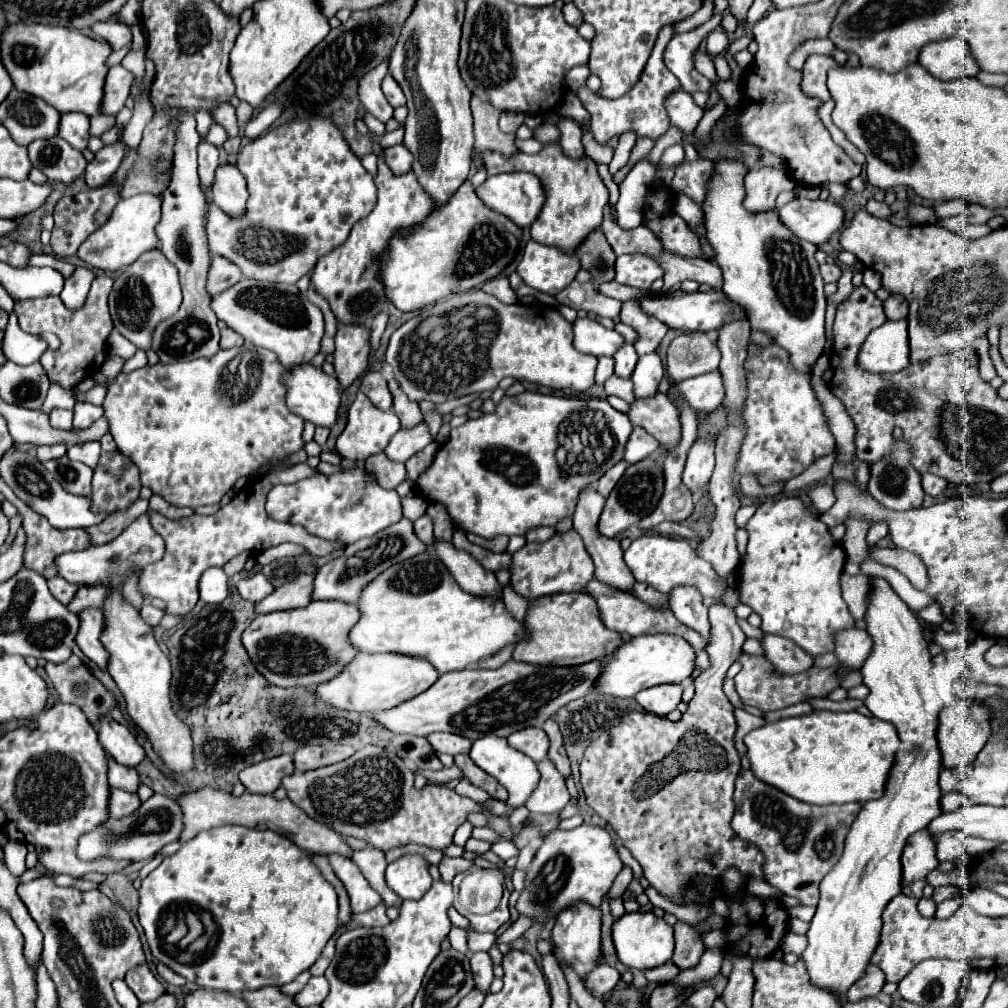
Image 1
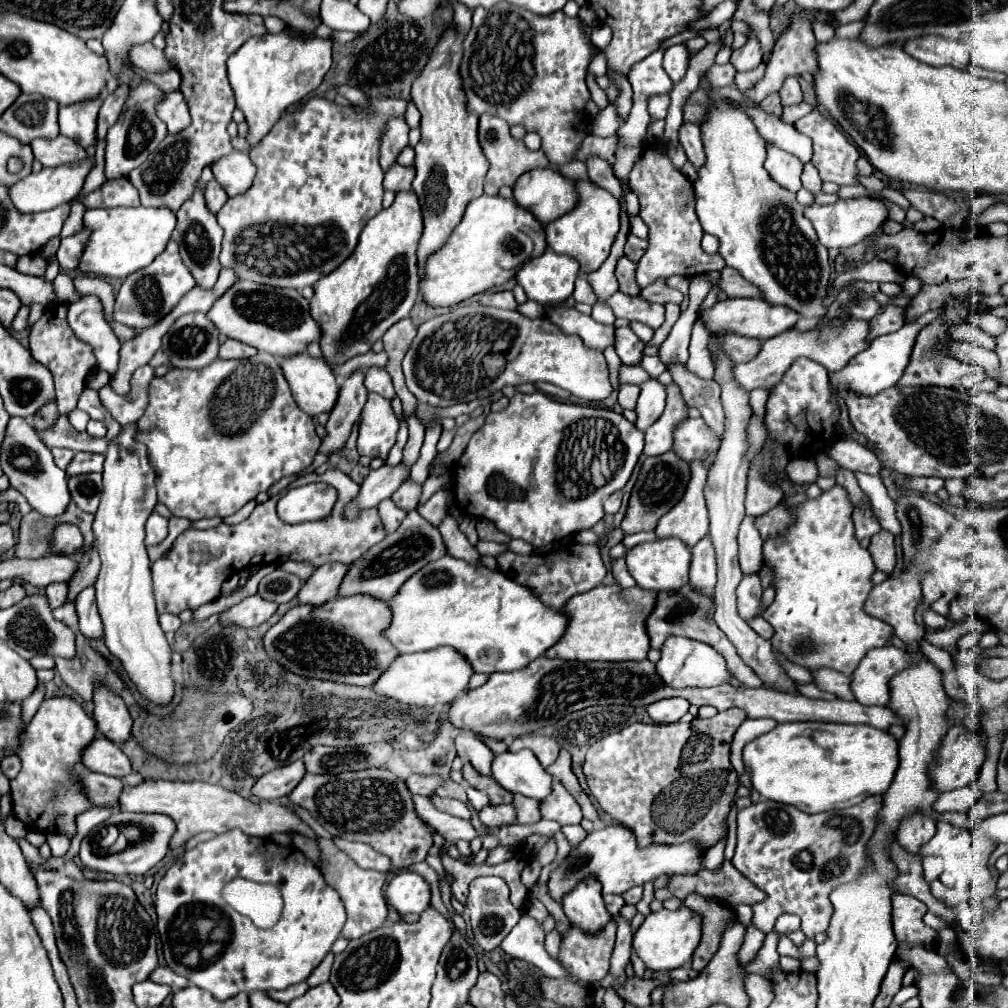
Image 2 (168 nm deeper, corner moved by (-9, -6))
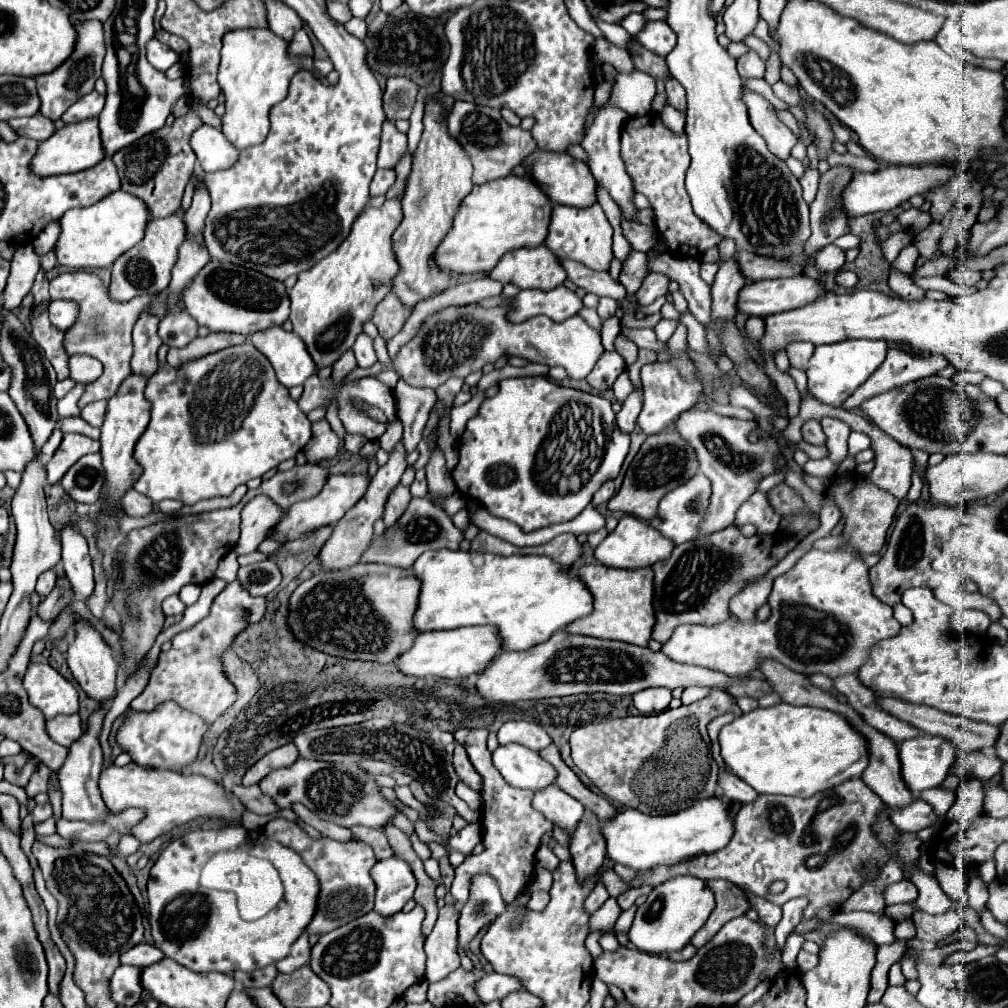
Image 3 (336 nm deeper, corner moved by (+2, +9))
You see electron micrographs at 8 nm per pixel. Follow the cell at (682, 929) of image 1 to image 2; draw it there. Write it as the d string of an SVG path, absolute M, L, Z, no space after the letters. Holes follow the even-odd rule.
M692 893L684 899L684 905L690 911L696 911L696 915L700 915L702 919L702 937L700 937L700 945L696 947L694 955L692 955L692 967L696 971L702 971L706 967L706 963L710 961L710 957L716 953L716 947L720 943L720 931L724 921L734 919L734 911L718 905L718 903L710 903L704 897Z

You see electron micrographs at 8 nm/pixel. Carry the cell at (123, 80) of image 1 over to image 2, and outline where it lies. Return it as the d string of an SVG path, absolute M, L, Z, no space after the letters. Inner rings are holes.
M120 83L120 85L116 87L116 91L112 91L112 93L104 99L104 103L102 103L102 107L100 107L100 113L98 113L98 139L104 139L106 133L108 133L108 129L110 129L110 127L116 123L116 119L122 115L124 103L128 101L128 95L130 95L128 87Z

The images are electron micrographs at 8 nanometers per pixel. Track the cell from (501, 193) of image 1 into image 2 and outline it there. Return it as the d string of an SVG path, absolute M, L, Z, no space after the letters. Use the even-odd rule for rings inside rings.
M536 169L520 175L512 199L540 223L550 223L574 207L576 191L574 183L564 179L558 171Z

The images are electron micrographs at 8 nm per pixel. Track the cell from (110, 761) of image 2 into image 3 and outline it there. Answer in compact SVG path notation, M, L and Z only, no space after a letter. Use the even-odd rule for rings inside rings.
M73 714L73 716L55 716L53 720L47 720L45 730L49 732L49 738L55 740L57 744L61 744L61 746L73 744L83 734L79 714Z

